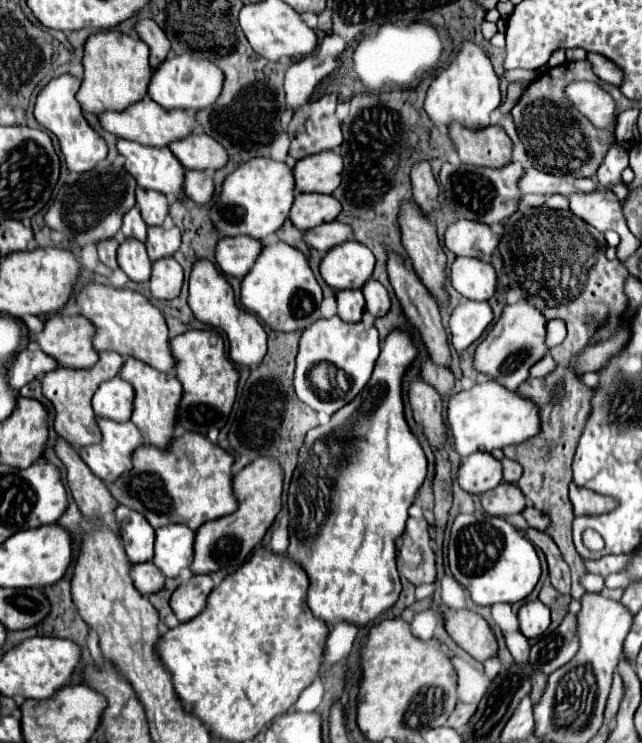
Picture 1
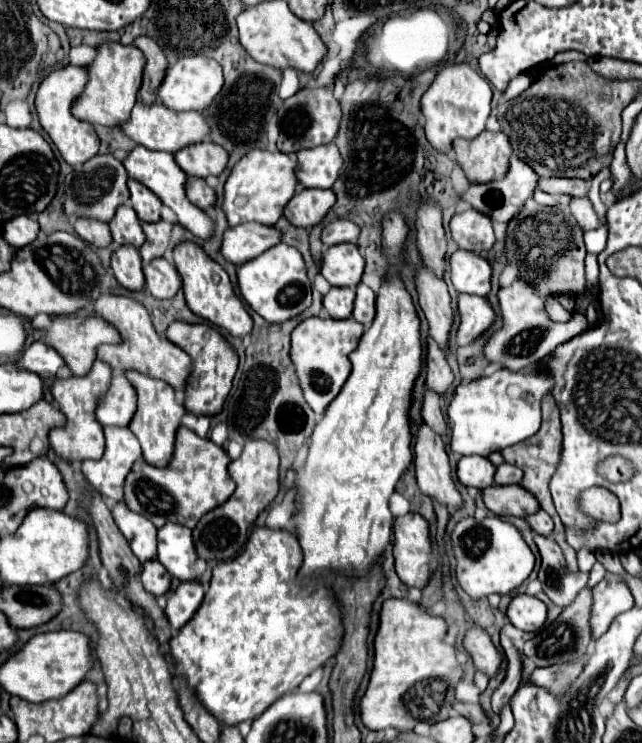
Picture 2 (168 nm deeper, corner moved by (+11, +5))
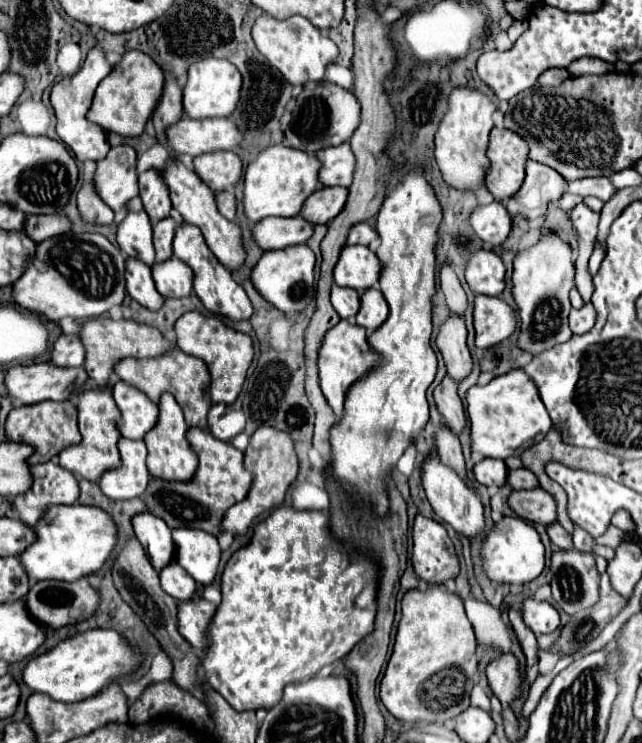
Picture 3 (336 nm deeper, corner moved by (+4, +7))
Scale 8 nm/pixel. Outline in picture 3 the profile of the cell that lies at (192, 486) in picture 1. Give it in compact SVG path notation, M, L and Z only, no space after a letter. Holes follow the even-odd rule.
M189 428L187 440L199 458L197 472L187 482L167 482L149 476L145 490L145 506L151 514L167 522L169 528L197 528L219 534L219 524L229 506L243 500L251 486L251 474L243 468L243 452L229 442L221 442L203 428Z

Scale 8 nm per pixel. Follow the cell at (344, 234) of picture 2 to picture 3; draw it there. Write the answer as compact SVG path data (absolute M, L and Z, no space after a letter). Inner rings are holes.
M359 222L349 230L347 244L365 244L367 246L373 238L377 238L377 232L367 222Z

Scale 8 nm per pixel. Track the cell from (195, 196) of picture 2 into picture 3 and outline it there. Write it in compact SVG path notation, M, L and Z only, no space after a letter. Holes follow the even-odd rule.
M223 190L223 192L215 192L215 202L217 202L217 208L219 212L227 218L227 220L235 220L235 196L233 196L233 190Z

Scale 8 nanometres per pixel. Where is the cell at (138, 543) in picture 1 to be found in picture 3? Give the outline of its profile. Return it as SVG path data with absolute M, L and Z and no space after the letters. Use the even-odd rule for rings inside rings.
M149 512L135 514L131 518L135 536L143 544L153 568L161 572L163 566L167 566L175 558L175 544L171 540L171 528L157 516Z

